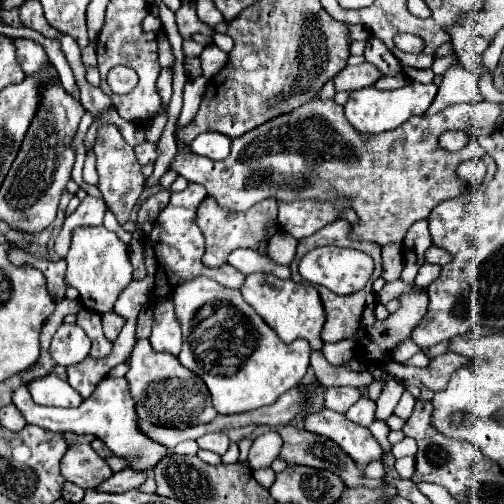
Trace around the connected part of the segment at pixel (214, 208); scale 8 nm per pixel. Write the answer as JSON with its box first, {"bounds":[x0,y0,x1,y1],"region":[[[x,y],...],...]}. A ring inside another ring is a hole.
{"bounds":[197,196,277,268],"region":[[[207,196],[199,210],[197,210],[197,224],[205,236],[207,242],[207,252],[203,256],[203,264],[209,268],[219,268],[227,262],[227,256],[237,250],[237,248],[259,248],[261,242],[269,240],[267,238],[267,226],[277,224],[277,200],[261,200],[253,208],[245,212],[235,212],[235,210],[225,210],[213,200],[213,196]]]}

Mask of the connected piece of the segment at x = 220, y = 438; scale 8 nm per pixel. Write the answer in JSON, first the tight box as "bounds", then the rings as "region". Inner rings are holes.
{"bounds":[197,432,229,456],"region":[[[211,432],[211,434],[203,434],[201,438],[197,438],[197,444],[203,450],[211,450],[211,452],[217,452],[223,456],[227,452],[229,438],[223,432]]]}

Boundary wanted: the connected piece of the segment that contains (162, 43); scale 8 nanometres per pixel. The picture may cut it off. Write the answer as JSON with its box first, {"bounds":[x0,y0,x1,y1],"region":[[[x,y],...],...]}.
{"bounds":[157,34,173,66],"region":[[[157,34],[157,42],[159,42],[159,64],[161,66],[173,66],[171,46],[169,46],[165,34]]]}

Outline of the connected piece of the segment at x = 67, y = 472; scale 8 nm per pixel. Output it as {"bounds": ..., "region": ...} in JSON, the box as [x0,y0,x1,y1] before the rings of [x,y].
{"bounds":[61,444,113,488],"region":[[[89,444],[71,446],[61,460],[61,472],[65,480],[81,488],[97,488],[113,474],[109,464]]]}

